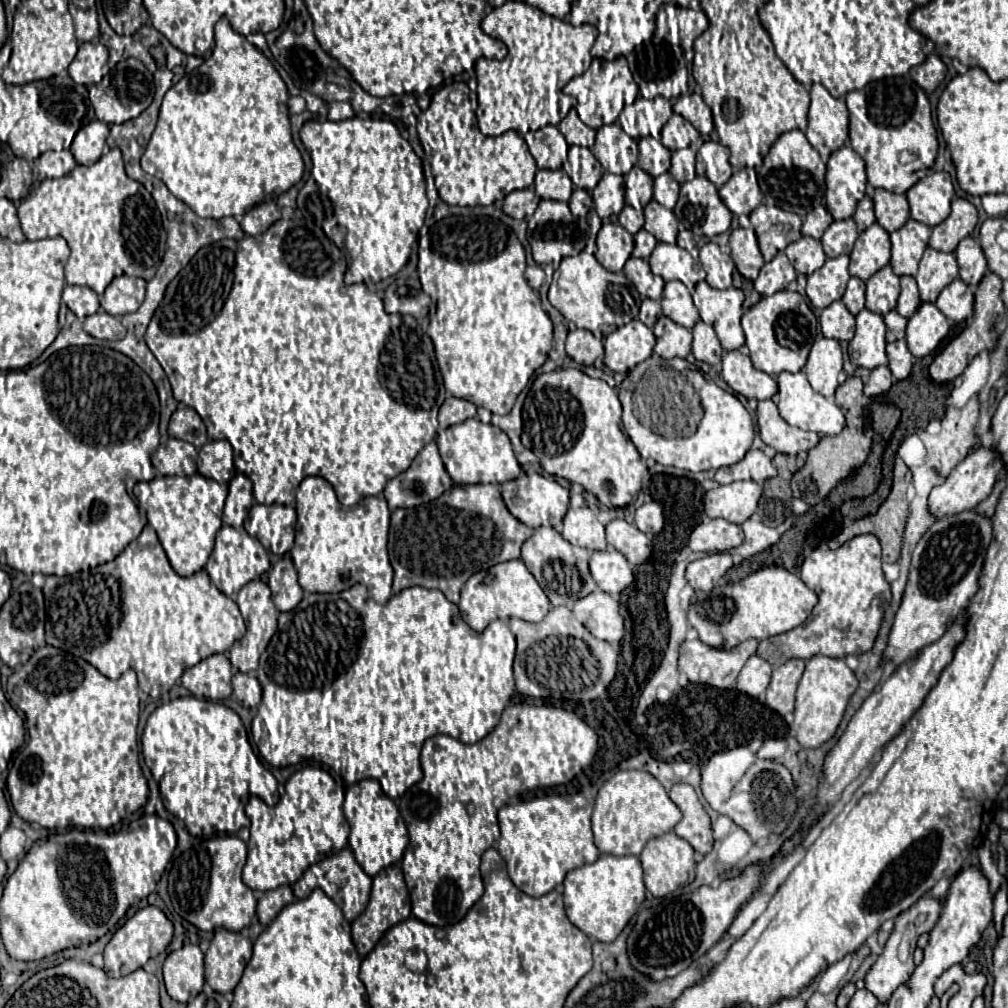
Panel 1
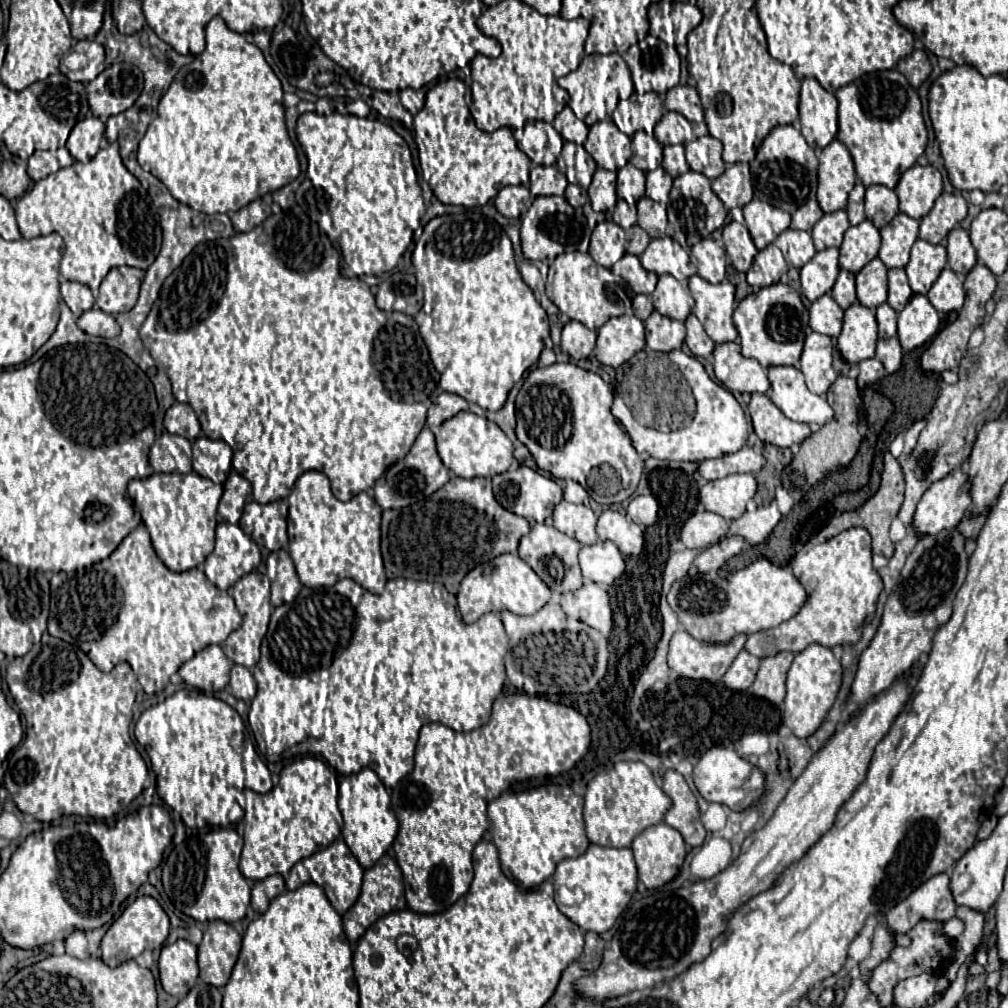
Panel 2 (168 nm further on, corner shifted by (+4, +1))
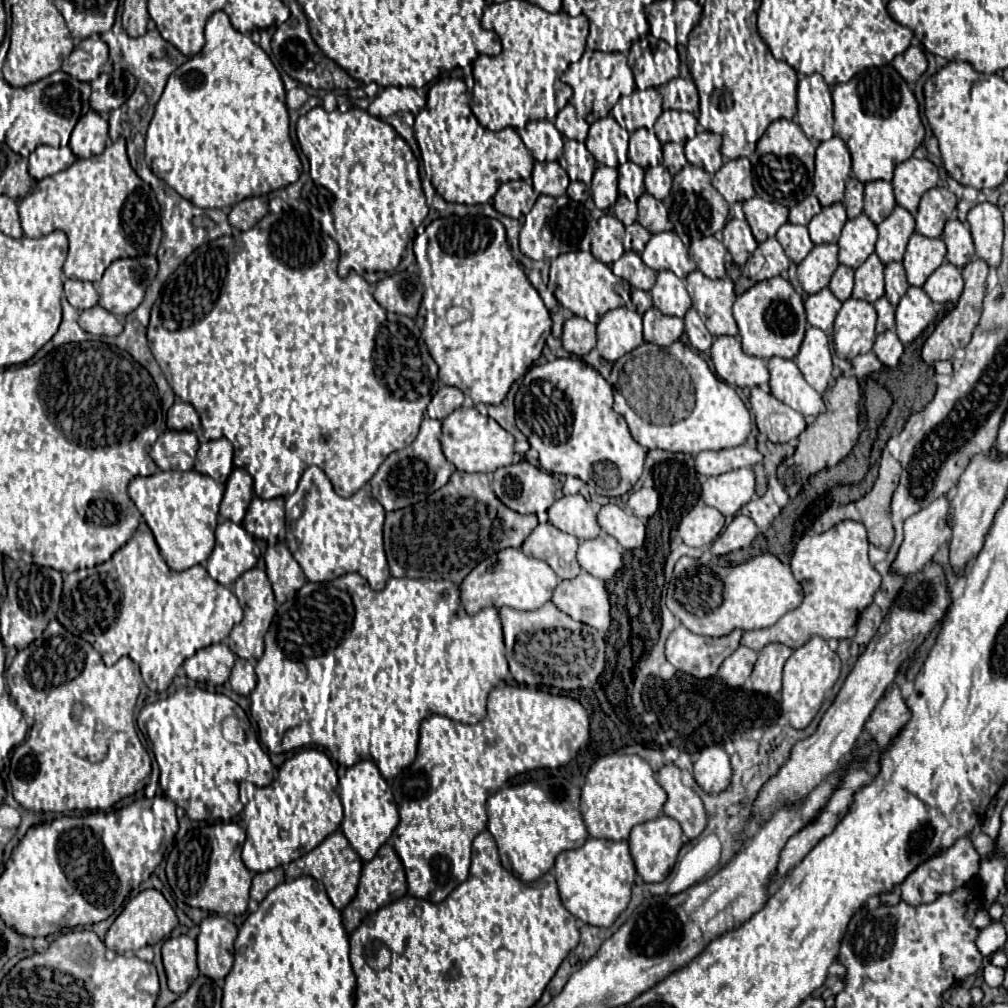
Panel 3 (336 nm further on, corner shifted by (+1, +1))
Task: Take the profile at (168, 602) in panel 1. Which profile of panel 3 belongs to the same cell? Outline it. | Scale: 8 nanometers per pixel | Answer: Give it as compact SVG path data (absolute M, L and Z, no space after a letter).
M145 522L111 560L123 592L121 612L113 628L107 628L101 636L89 636L89 644L101 654L105 666L113 666L121 656L133 658L141 666L143 682L153 692L165 692L189 656L199 648L225 640L243 618L237 596L227 586L217 584L203 566L173 572L163 562Z

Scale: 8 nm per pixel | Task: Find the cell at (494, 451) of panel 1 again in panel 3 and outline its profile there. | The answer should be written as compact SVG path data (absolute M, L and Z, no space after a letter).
M457 408L443 420L443 454L451 464L455 464L457 470L491 474L497 468L509 466L513 462L513 444L515 438L507 430L503 430L489 416L481 416L475 408Z

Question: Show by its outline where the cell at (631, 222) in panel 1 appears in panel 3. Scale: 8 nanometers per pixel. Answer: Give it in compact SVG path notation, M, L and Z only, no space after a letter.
M619 196L617 198L617 204L613 206L615 210L615 216L625 224L633 224L637 220L637 204L629 204L629 200L625 200L625 196Z

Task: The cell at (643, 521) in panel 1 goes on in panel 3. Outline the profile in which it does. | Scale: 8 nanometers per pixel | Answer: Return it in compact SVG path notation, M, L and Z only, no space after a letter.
M641 488L631 492L627 510L637 518L651 518L659 508L659 494L653 488Z

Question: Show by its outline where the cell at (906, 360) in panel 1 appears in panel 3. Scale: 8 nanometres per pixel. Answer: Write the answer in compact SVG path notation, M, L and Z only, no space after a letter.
M887 330L887 332L883 332L883 334L877 336L873 352L877 354L877 358L887 368L895 368L897 362L899 362L899 358L901 358L901 354L903 354L903 344L901 344L901 340L897 338L895 332Z

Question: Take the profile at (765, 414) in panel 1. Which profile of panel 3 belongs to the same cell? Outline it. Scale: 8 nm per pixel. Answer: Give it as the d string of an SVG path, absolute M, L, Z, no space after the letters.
M761 388L751 390L749 402L759 432L765 434L771 442L789 442L793 438L799 438L799 434L807 428L805 418L799 412L781 404L777 398L773 398L769 392Z

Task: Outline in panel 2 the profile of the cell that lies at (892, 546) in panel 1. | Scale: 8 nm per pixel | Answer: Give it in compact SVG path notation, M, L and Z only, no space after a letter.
M886 452L886 454L884 454L882 484L880 484L878 492L876 492L870 500L866 500L860 508L850 510L850 512L842 512L842 514L838 514L838 516L832 516L832 518L828 520L828 524L818 532L818 540L824 542L824 540L828 540L828 538L840 534L842 530L848 530L848 528L852 528L852 526L862 526L862 528L866 528L866 530L870 532L870 536L872 536L872 550L874 550L874 554L882 554L882 556L890 558L892 552L894 552L894 544L892 544L892 540L888 538L888 530L890 530L890 524L892 524L892 520L896 518L896 514L898 514L900 506L902 506L902 500L904 500L904 476L902 476L902 468L900 468L900 464L896 462L896 458L894 458L890 452Z

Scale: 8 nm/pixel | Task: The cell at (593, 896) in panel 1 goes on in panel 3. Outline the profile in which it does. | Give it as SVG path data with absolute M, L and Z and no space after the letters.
M589 838L581 848L561 852L555 860L555 878L563 906L581 922L609 928L631 900L635 864L627 842Z

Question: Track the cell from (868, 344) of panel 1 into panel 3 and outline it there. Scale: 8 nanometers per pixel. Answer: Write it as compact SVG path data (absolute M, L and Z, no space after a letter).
M849 298L843 302L843 306L835 318L835 330L839 330L841 326L861 330L861 338L853 344L853 350L847 358L867 354L873 348L873 344L875 344L875 320L877 320L877 312L875 312L873 304L869 304L865 300L857 300L857 298Z

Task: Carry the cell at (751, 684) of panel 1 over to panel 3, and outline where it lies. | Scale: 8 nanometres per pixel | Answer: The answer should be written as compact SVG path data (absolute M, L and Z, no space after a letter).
M739 646L719 668L719 678L723 678L725 684L739 688L745 684L745 680L751 676L753 672L753 664L757 662L757 652L747 648L747 646Z

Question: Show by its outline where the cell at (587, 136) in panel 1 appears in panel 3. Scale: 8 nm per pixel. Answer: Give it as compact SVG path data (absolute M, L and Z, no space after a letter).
M567 104L563 110L559 110L559 114L555 118L555 126L565 138L573 138L577 142L585 142L587 130L589 130L589 124L577 116L577 112L571 104Z

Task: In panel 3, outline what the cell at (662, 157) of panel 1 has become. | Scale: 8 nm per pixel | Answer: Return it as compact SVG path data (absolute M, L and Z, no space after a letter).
M641 128L631 134L629 138L629 158L641 168L651 168L661 164L661 142L655 138L653 132Z

